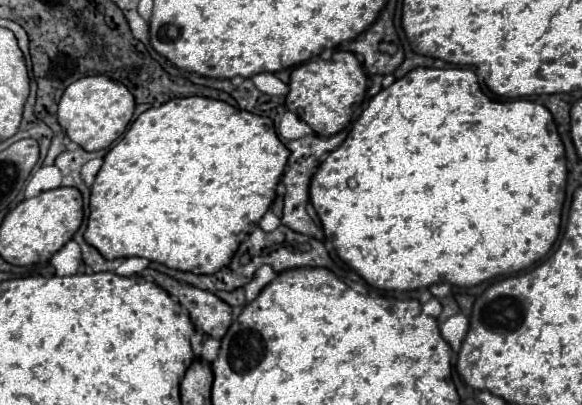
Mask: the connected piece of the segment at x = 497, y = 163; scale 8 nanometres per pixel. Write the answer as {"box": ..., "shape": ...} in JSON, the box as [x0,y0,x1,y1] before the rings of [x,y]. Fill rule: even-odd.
{"box":[310,67,566,291],"shape":[[[416,67],[402,79],[394,81],[388,89],[382,89],[372,97],[370,105],[354,121],[348,137],[340,147],[336,147],[326,161],[318,167],[310,183],[310,203],[314,205],[326,239],[334,245],[338,257],[356,269],[364,281],[376,289],[386,291],[412,291],[430,287],[434,283],[448,283],[458,287],[474,287],[488,279],[510,275],[532,267],[540,261],[554,245],[560,233],[560,213],[566,193],[566,155],[564,145],[558,137],[556,123],[544,105],[526,99],[506,99],[494,101],[478,85],[478,77],[468,67]]]}

